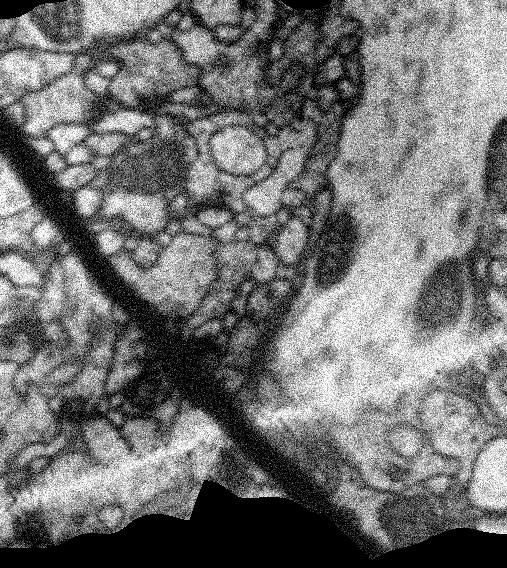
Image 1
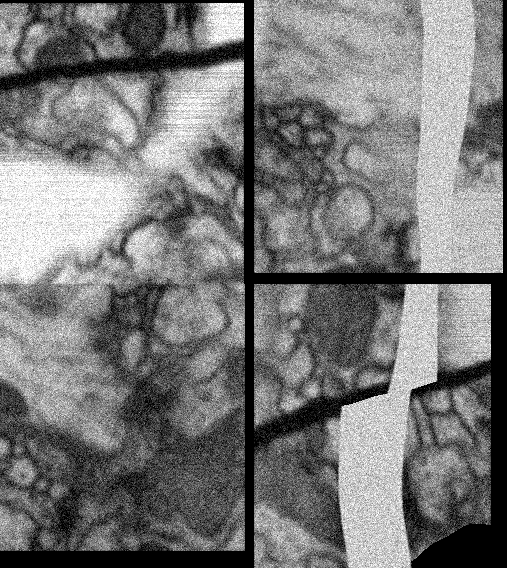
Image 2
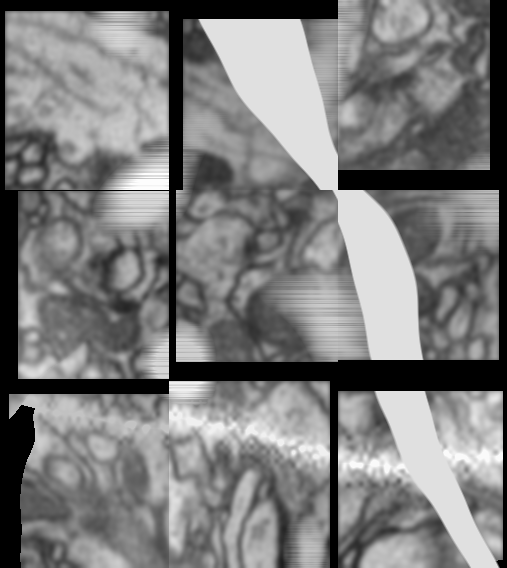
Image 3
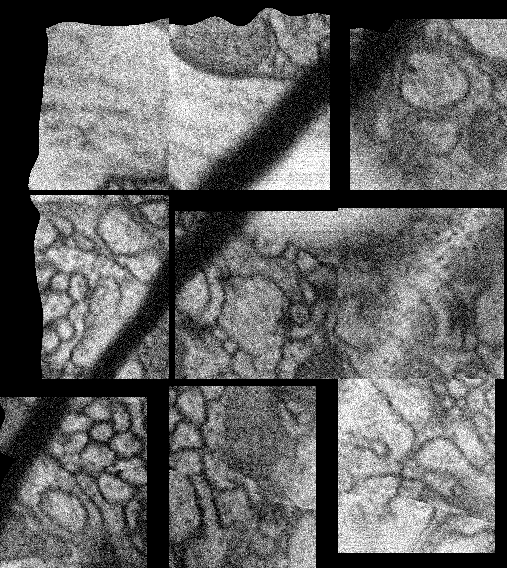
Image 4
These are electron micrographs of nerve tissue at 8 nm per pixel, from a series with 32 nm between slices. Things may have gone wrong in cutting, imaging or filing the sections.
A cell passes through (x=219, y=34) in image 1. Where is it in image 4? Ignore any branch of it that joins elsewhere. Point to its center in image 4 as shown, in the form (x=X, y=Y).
(x=79, y=288)

